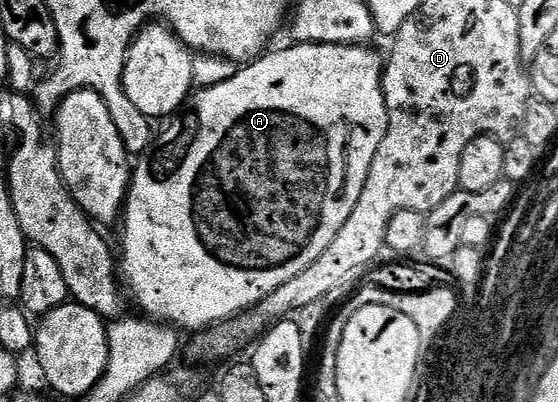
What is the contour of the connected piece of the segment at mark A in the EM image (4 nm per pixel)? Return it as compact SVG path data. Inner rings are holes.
M294 43L289 46L283 51L263 53L253 63L239 66L234 75L228 77L228 81L220 81L220 85L195 90L186 100L184 113L171 118L163 126L167 127L163 129L162 136L159 134L150 147L137 156L120 215L120 279L128 291L130 286L143 316L155 321L163 319L183 332L197 333L241 315L268 297L268 293L304 273L304 269L308 269L308 265L312 265L312 261L316 261L316 257L332 245L336 233L344 229L344 221L352 217L352 209L356 209L356 201L360 201L360 193L364 193L364 181L368 181L372 157L376 157L376 149L380 149L380 141L384 141L384 133L388 129L390 113L382 92L383 56L369 51L369 46L353 43Z

